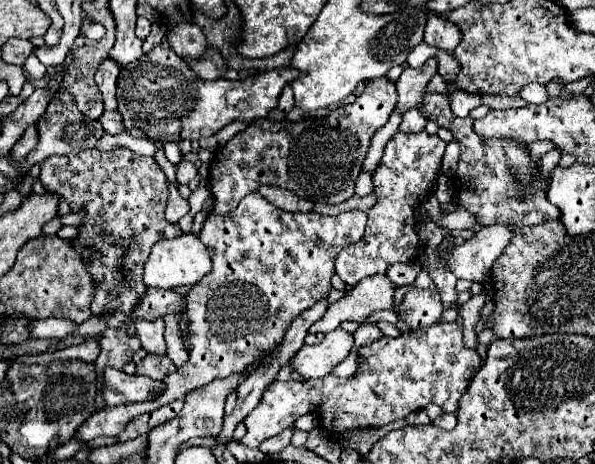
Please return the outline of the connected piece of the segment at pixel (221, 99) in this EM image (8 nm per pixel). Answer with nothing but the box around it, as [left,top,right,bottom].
[117,46,301,142]

